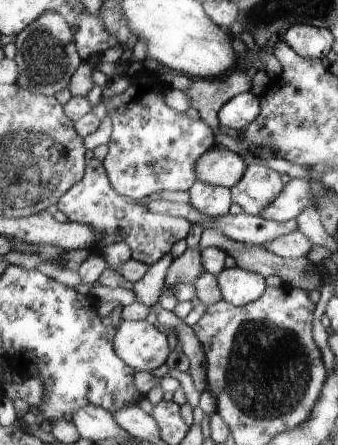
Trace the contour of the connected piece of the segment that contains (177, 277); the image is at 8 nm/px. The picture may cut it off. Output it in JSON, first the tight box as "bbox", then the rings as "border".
{"bbox":[165,248,204,289],"border":[[[199,248],[187,249],[181,256],[173,259],[165,275],[166,287],[171,289],[180,282],[194,284],[204,271],[200,252]]]}

